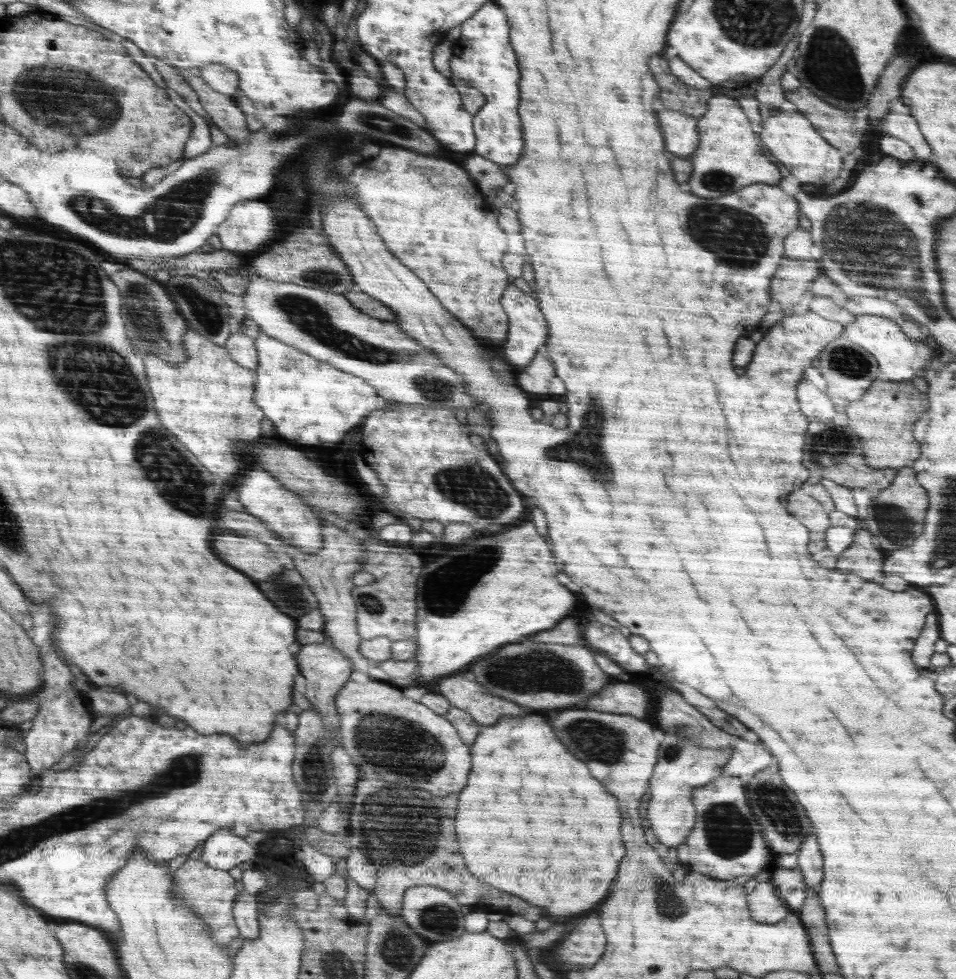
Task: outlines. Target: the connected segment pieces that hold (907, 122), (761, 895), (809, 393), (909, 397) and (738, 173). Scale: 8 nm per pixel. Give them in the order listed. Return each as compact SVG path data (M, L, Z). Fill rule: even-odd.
M892 111L886 115L884 122L886 134L892 134L894 138L906 140L912 146L912 150L914 150L914 154L916 154L918 160L934 162L936 156L932 154L928 142L924 140L924 136L918 130L918 124L916 124L916 120L912 116L904 116L904 114Z
M770 880L758 883L747 895L751 917L756 922L776 924L784 921L791 914L790 908L778 895Z
M808 378L800 380L796 394L798 394L800 410L808 418L808 422L828 422L836 416L834 404L828 398L828 394L818 390Z
M878 378L860 400L850 402L846 414L850 418L850 428L862 438L867 465L874 469L912 466L920 456L920 444L912 436L912 424L927 408L927 394L916 389L912 381L883 381Z
M714 96L707 103L707 111L699 119L701 142L689 161L693 166L691 179L683 185L691 194L703 198L719 198L726 194L760 183L776 184L782 180L778 168L762 156L761 139L750 128L738 101L728 96Z

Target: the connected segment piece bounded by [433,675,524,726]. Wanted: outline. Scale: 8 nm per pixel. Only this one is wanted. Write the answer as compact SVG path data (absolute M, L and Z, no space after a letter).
M452 675L433 684L435 692L445 696L452 707L465 710L480 724L492 726L500 716L520 716L524 708L510 699L492 694L486 687L459 675Z

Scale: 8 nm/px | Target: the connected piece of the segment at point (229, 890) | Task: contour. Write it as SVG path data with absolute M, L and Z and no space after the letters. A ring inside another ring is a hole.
M189 858L182 866L174 872L176 876L176 898L180 902L186 902L210 928L212 940L218 942L220 946L226 947L238 936L237 923L235 922L234 904L238 898L236 890L236 880L227 870L220 870L216 867L208 866L202 859Z

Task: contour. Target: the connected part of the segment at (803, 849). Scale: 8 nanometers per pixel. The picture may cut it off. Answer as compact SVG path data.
M806 836L806 840L801 842L797 853L797 868L803 873L806 885L811 889L818 890L822 880L822 854L816 842L816 836Z

